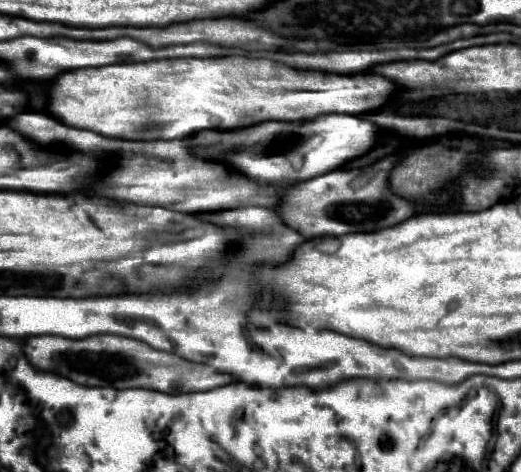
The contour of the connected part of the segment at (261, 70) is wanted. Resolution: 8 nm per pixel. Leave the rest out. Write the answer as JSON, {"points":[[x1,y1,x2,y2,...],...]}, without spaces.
{"points":[[243,55,207,59,163,59,149,63,117,63,111,67,63,73,49,89,47,111,65,125,95,131,105,137,121,139,179,139,205,129,239,129,263,121,309,121,319,115,345,113,367,115,387,105,399,93,395,81,367,75,339,75,311,69,295,69,271,59,251,59]]}

